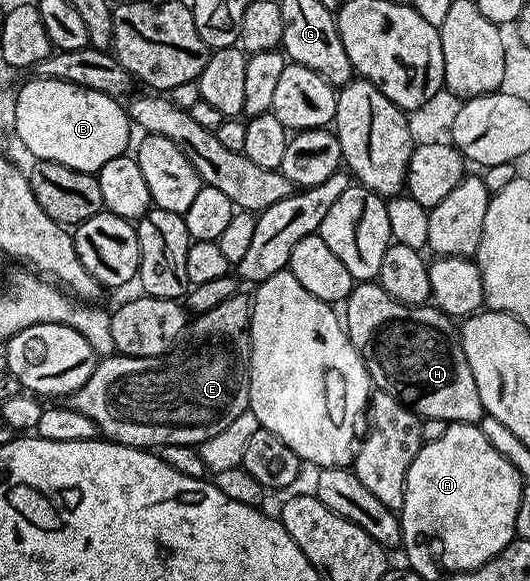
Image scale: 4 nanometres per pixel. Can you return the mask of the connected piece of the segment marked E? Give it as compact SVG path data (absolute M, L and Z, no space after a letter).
M242 293L236 294L229 300L224 300L217 304L217 308L209 308L209 312L194 315L190 319L189 325L185 331L185 337L178 344L171 347L166 354L149 356L148 358L128 358L127 355L114 353L110 356L103 356L96 361L93 368L93 374L81 388L77 388L69 395L69 405L81 416L89 416L93 420L96 431L108 442L120 442L122 446L137 446L140 448L159 448L155 446L192 446L198 447L204 442L208 442L213 436L225 432L241 412L249 408L249 367L251 364L251 304Z

